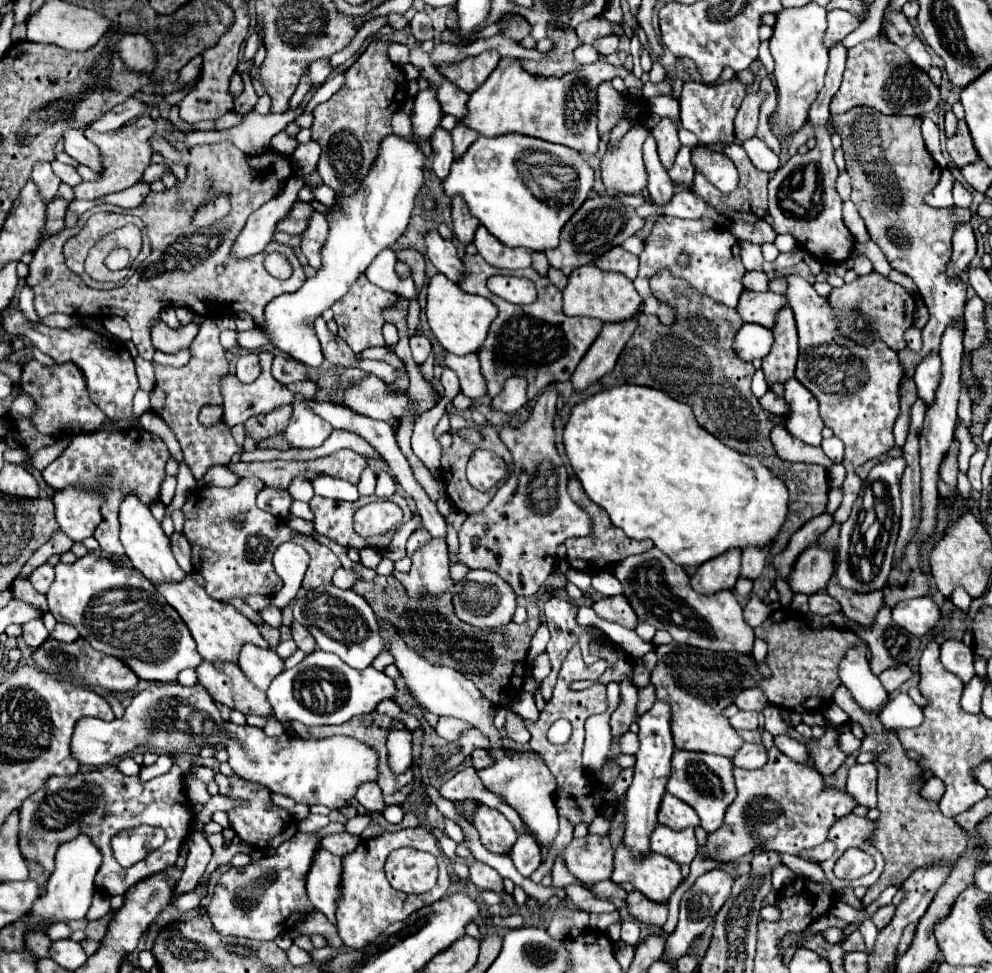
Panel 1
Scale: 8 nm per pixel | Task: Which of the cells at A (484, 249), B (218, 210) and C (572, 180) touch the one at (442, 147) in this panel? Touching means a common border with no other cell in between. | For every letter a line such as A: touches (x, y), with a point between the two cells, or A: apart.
A: apart
B: apart
C: touches (448, 172)

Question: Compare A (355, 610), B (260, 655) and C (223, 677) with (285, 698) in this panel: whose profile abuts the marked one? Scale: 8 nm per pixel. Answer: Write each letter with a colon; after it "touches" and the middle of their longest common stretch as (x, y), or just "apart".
A: touches (343, 660)
B: touches (274, 678)
C: touches (269, 703)

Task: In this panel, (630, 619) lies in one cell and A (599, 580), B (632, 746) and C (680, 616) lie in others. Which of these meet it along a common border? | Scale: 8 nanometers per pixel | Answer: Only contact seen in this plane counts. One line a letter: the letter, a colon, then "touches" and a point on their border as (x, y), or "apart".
A: touches (613, 595)
B: apart
C: touches (631, 606)

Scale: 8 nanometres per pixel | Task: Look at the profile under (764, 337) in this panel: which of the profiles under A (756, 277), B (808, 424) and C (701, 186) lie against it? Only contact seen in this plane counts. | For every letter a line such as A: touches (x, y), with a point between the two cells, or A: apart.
A: apart
B: apart
C: apart

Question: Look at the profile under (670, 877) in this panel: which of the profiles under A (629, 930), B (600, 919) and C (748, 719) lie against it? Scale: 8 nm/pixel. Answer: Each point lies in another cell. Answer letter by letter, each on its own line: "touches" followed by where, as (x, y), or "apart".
A: apart
B: apart
C: apart

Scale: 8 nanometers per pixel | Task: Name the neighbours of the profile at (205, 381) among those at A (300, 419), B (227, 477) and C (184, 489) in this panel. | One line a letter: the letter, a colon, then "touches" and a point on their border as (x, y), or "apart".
A: apart
B: touches (210, 467)
C: touches (191, 471)

